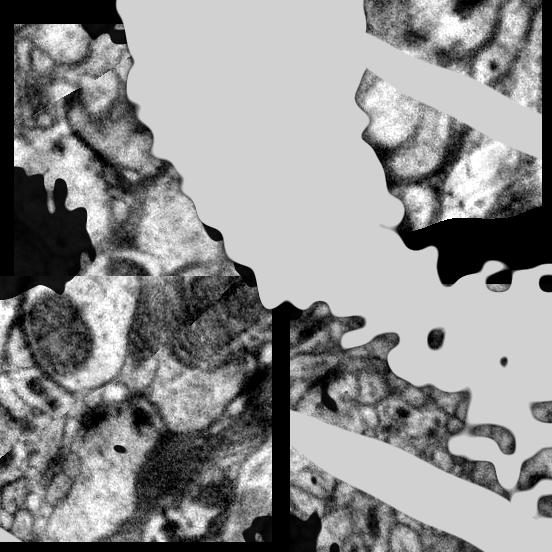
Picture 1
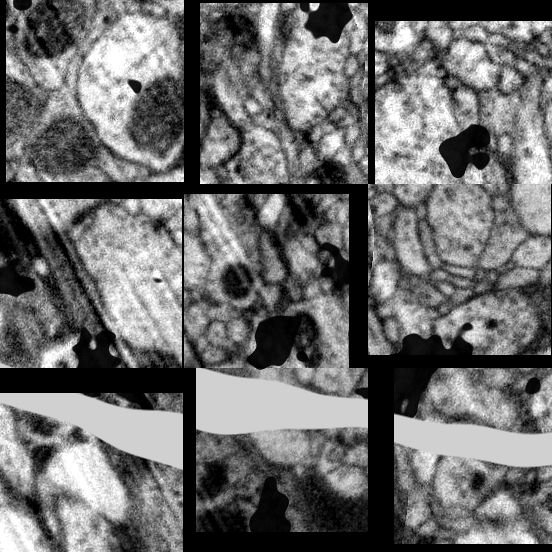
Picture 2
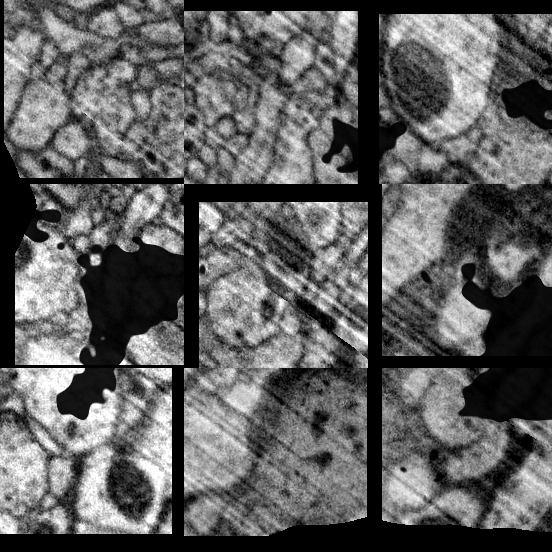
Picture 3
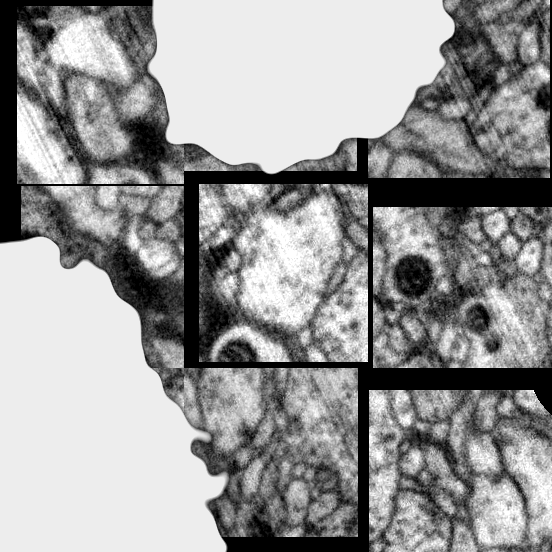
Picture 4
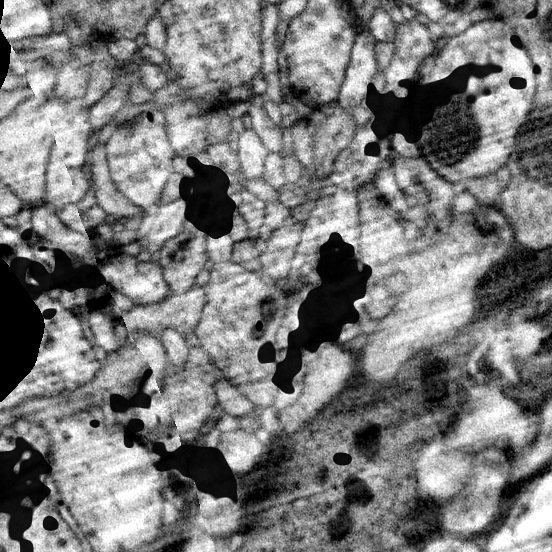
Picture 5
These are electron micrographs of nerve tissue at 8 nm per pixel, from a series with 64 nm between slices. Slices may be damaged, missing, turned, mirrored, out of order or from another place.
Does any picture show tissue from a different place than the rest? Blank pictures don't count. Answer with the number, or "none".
none

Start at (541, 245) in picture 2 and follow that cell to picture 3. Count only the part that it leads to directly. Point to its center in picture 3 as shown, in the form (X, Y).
(72, 142)

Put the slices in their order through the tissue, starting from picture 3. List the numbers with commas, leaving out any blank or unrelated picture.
3, 1, 5, 4, 2

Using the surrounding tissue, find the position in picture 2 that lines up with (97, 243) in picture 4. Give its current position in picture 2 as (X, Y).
(285, 469)

